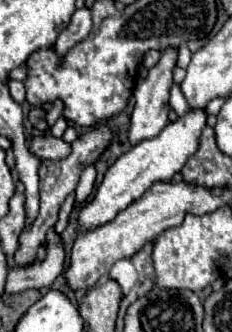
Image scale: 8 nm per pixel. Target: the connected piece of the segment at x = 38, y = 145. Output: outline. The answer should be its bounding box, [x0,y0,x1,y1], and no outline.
[27,135,71,161]

